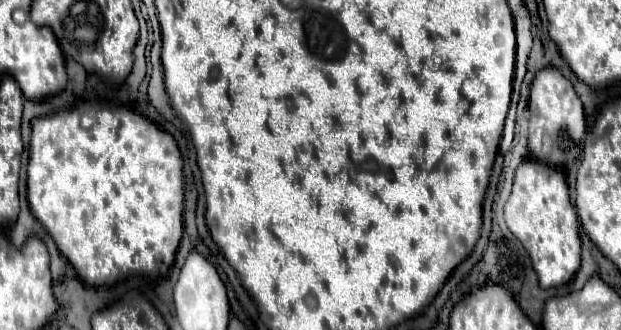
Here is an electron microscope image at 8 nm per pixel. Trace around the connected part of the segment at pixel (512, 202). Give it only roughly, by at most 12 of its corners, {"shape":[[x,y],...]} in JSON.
{"shape":[[516,169],[504,221],[542,289],[574,279],[580,227],[560,169]]}

